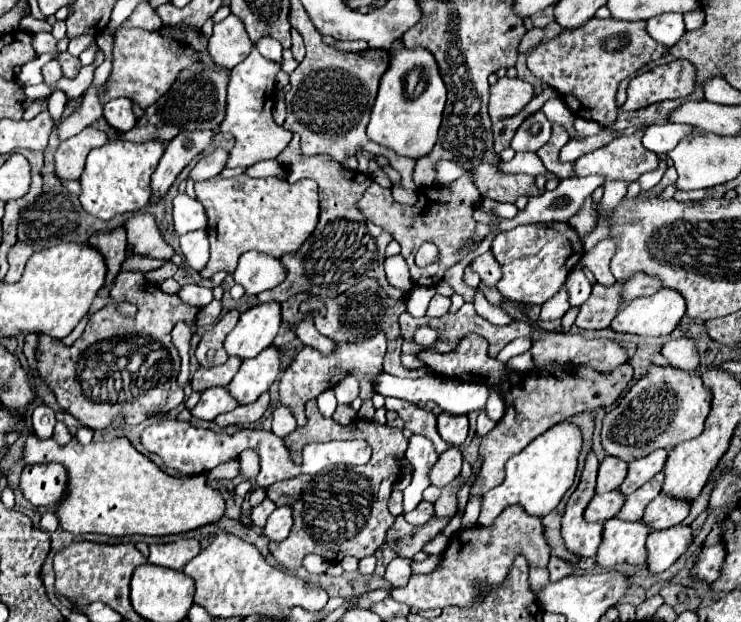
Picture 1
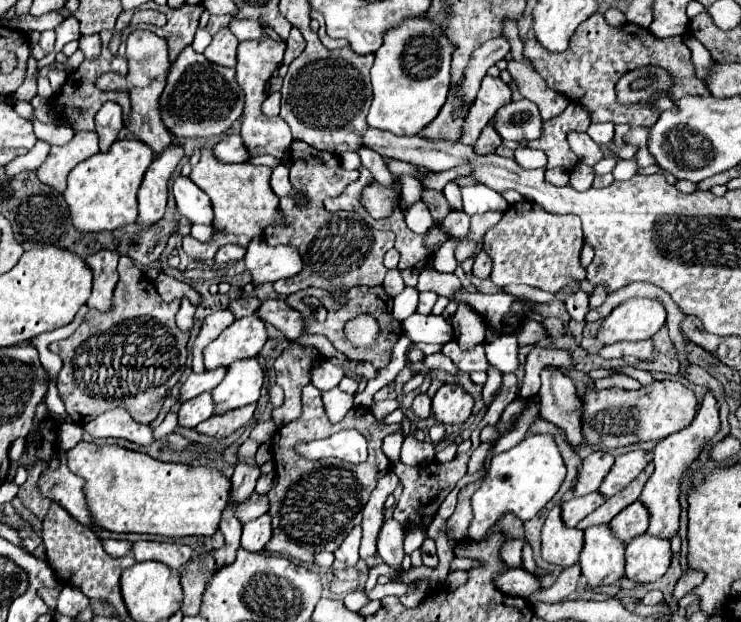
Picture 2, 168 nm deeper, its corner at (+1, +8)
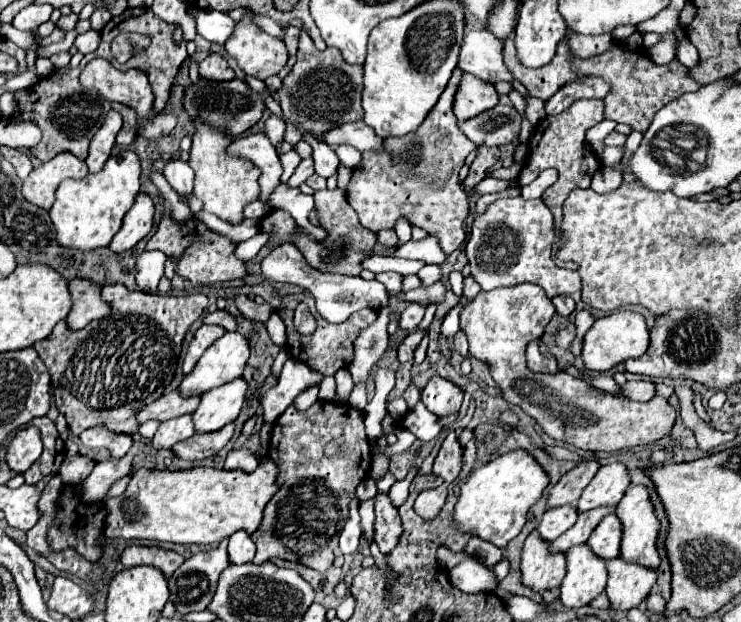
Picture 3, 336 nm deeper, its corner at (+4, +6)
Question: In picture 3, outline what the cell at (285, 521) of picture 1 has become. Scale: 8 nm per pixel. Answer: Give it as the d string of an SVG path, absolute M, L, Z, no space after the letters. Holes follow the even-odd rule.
M238 530L236 534L230 536L230 544L228 544L230 562L246 564L246 562L252 562L254 554L256 554L256 544L252 542L252 536L248 532Z

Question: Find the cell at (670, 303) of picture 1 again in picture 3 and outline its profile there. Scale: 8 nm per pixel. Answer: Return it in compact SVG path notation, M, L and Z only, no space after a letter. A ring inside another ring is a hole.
M616 310L604 318L598 318L592 328L584 336L584 346L582 346L582 358L584 366L590 372L606 372L614 368L616 364L624 362L626 358L638 358L646 352L648 348L648 326L646 318L638 312L628 312L628 310Z

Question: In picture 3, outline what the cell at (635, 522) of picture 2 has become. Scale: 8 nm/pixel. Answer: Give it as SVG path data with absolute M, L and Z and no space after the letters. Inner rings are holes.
M608 514L598 526L596 530L590 534L588 538L588 546L604 560L610 560L614 556L620 554L620 534L622 534L622 526L620 526L620 518L616 518L616 514Z

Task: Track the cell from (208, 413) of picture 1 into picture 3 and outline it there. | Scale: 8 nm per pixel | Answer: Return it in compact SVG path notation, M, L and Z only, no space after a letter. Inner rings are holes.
M184 414L180 418L162 422L158 432L152 438L152 446L158 448L172 448L176 442L194 436L196 430L192 428L192 414Z

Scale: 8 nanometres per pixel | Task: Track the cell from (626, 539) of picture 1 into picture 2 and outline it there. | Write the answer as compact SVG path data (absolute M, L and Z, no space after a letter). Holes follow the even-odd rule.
M607 524L585 530L579 566L589 588L615 584L623 576L623 548L625 544L613 540Z

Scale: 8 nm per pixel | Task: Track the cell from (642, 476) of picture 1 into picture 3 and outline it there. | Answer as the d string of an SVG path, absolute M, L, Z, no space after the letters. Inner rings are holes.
M612 462L606 466L600 466L594 480L584 488L580 500L578 500L578 512L592 510L596 506L614 506L624 496L626 488L630 484L628 468L622 462Z

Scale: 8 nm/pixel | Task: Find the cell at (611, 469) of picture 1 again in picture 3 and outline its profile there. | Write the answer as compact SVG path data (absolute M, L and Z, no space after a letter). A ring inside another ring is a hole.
M590 460L590 462L580 462L578 466L574 466L568 474L564 474L560 478L560 482L550 490L550 498L548 498L548 508L556 508L556 506L564 506L564 504L576 504L584 486L596 476L596 470L600 468L598 462Z

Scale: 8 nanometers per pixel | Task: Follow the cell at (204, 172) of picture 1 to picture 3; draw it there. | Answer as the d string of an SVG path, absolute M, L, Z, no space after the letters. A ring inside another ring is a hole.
M262 132L250 134L250 136L238 136L238 138L234 138L234 142L228 144L228 154L252 160L262 170L260 186L264 190L260 194L260 200L264 200L268 204L270 190L280 182L280 174L282 174L282 164L278 160L276 148L268 140L268 136Z

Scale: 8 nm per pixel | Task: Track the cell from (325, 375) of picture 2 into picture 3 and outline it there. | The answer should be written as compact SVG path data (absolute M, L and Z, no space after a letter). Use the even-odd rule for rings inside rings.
M290 358L284 364L284 370L280 374L280 380L276 386L272 386L264 396L260 396L260 404L264 408L264 422L274 422L292 402L296 396L300 396L304 390L312 386L320 386L324 380L324 374L312 370L304 362Z

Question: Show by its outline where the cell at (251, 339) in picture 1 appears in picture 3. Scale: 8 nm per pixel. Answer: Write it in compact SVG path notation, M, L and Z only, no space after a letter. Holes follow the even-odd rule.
M226 332L198 360L194 370L184 376L180 392L184 396L204 394L210 388L242 376L250 356L250 340L240 332Z

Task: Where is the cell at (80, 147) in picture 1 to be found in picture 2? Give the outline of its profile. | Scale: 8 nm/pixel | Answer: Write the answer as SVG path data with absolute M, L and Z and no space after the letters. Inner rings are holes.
M77 132L71 142L63 146L51 146L47 160L35 170L41 184L47 184L55 192L63 192L67 186L67 174L83 160L99 152L99 140L95 132Z

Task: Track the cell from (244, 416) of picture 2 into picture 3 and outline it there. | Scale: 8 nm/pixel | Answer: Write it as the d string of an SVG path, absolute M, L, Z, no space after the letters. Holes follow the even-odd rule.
M230 422L228 426L224 426L216 434L194 434L194 436L174 444L172 450L178 458L184 458L184 460L192 460L192 462L204 460L204 458L220 452L230 442L232 434L234 434L234 422Z

